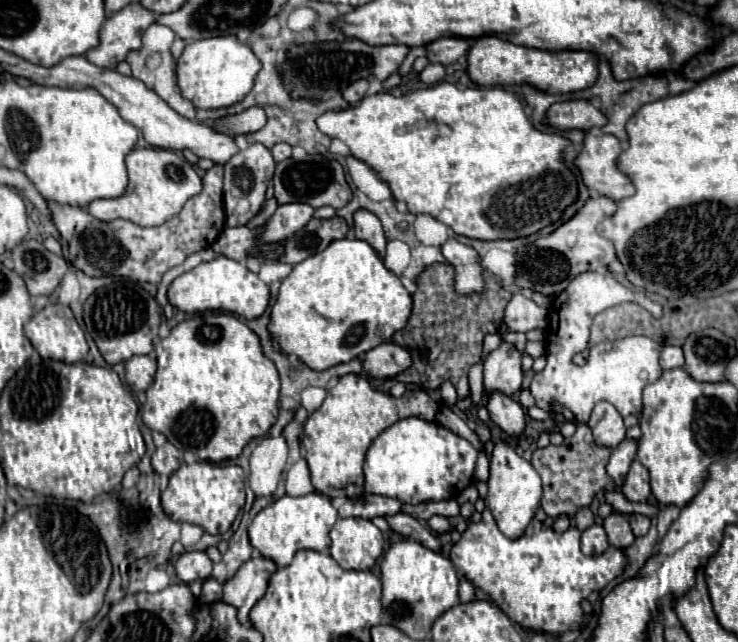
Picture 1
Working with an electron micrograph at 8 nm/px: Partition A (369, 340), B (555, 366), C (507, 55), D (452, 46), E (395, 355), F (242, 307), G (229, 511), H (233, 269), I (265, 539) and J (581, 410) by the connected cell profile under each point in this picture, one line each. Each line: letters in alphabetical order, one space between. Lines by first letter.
A
B J
C
D
E
F H
G
I

